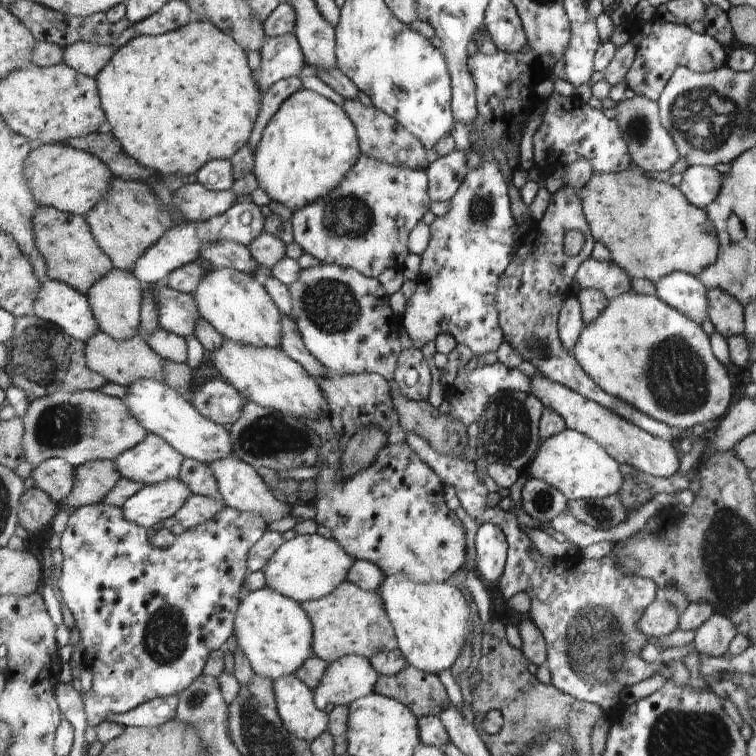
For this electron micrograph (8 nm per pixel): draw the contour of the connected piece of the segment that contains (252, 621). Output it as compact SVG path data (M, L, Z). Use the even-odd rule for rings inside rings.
M267 586L250 593L236 610L234 636L238 649L250 661L256 675L272 681L294 675L312 652L312 623L299 602Z

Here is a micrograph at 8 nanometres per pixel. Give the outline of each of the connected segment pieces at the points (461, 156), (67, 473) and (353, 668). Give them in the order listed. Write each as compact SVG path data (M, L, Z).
M454 150L430 163L425 173L429 179L429 199L434 202L449 201L460 188L464 176L471 170L470 161L462 151Z
M54 457L46 461L35 468L32 476L62 506L77 485L77 468L64 457Z
M360 655L340 657L337 661L326 664L320 684L313 690L316 705L324 709L327 704L350 705L359 698L376 691L378 673L369 659Z

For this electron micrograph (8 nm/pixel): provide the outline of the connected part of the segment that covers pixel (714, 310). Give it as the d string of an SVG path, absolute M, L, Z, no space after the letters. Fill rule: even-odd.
M707 289L708 318L722 336L736 337L745 332L745 309L738 299L720 289Z

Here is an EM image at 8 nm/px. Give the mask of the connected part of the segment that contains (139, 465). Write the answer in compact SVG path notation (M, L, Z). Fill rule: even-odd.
M148 433L145 440L133 446L116 461L123 478L155 485L180 478L185 457L160 435Z

